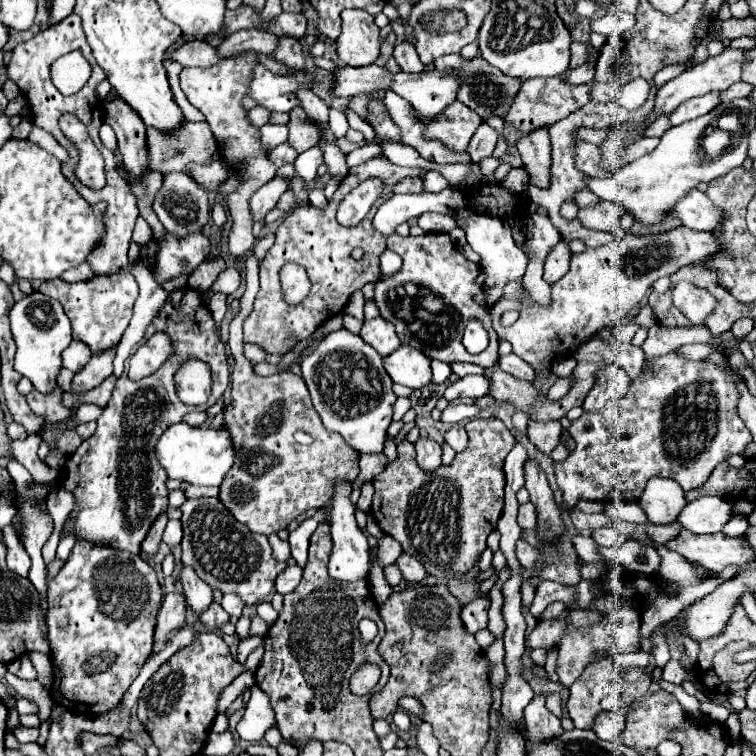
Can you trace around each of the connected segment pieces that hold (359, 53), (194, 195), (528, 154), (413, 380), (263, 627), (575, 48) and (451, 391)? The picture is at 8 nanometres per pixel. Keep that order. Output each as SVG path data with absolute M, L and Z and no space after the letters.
M343 10L343 32L337 40L337 54L345 66L375 64L381 50L379 28L365 10Z
M171 172L171 174L163 176L163 186L155 194L153 210L159 216L165 230L169 234L173 234L175 238L185 238L189 234L201 232L209 222L209 198L207 198L207 192L183 172Z
M539 128L539 132L531 132L531 136L523 136L517 146L523 168L529 174L529 184L537 188L549 188L551 184L551 144L547 136L547 128Z
M403 344L397 352L383 358L383 364L395 384L411 390L431 384L431 360L417 348Z
M259 616L251 618L249 636L265 636L265 634L267 634L267 630L269 630L269 624L267 624L263 618L259 618Z
M573 42L571 44L571 68L577 68L581 64L585 64L589 60L589 54L591 54L591 44L579 44L579 42Z
M465 376L445 390L447 400L455 400L461 396L471 396L471 398L481 398L489 394L489 380L485 376Z

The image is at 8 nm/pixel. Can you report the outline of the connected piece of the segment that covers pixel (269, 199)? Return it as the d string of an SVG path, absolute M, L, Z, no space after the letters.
M277 174L273 180L269 180L251 196L251 214L255 214L255 220L265 218L265 214L275 208L277 200L287 190L287 186L289 186L289 178Z

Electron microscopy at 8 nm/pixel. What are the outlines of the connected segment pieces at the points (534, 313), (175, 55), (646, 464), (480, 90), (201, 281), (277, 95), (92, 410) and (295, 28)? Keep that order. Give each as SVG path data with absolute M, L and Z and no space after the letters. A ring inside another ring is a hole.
M675 228L671 232L659 236L633 236L625 234L621 240L613 240L599 248L587 248L581 254L571 258L569 272L551 286L553 304L543 308L523 292L523 302L511 302L501 298L491 312L493 328L501 340L511 342L515 354L531 364L537 376L547 376L549 370L539 370L543 358L559 358L573 356L583 340L591 338L611 322L625 320L629 310L639 304L639 300L647 294L647 288L657 278L671 276L683 266L699 264L711 260L717 252L721 252L721 240L709 232L695 232L691 228ZM521 308L521 316L515 324L503 326L503 312Z
M189 40L181 44L167 58L173 62L179 62L181 66L201 66L201 68L219 62L215 46L207 42L199 42L199 40Z
M677 352L653 358L653 366L645 368L639 380L631 382L627 396L619 402L617 414L609 414L609 410L591 412L571 422L569 432L577 442L577 448L565 462L555 464L557 484L565 498L565 510L569 512L579 500L603 502L611 496L615 500L637 502L647 480L653 476L673 478L685 492L689 492L703 486L711 476L711 470L731 454L745 456L745 446L753 438L735 412L735 404L739 400L737 380L741 380L741 376L733 370L729 374L707 360L685 360Z
M447 54L437 60L437 68L439 70L459 70L461 88L459 88L457 100L465 104L467 108L471 108L473 112L477 112L483 120L487 116L503 116L503 112L507 112L507 106L511 106L515 92L519 92L521 88L519 80L511 80L511 76L503 76L503 72L487 64L487 60L483 60L481 56L477 56L475 60L463 60L459 54Z
M215 258L213 262L203 262L199 268L189 276L189 286L197 292L207 292L211 290L213 282L217 280L219 272L225 268L225 262L221 258Z
M263 64L253 72L249 96L271 112L289 112L299 106L295 92L299 88L313 88L313 76L299 72L297 76L275 76Z
M79 406L77 412L75 412L75 422L73 426L79 426L79 424L85 424L85 422L91 422L91 420L97 420L101 416L103 408L95 408L95 406Z
M283 12L275 24L265 24L269 28L269 32L273 32L275 36L281 34L291 34L295 38L303 38L305 36L305 28L307 28L307 20L303 14L289 14Z

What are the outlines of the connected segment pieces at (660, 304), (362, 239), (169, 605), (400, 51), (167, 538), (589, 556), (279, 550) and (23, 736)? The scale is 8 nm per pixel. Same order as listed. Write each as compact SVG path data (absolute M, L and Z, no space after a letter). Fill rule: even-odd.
M667 290L665 294L651 294L649 296L649 306L655 312L656 320L663 326L678 326L688 327L691 326L690 321L673 306L671 302L671 290Z
M373 158L373 160L367 160L365 164L355 166L355 168L349 170L347 178L337 188L337 192L333 194L333 198L327 202L325 208L315 208L311 204L297 206L281 222L281 226L277 228L275 244L271 246L267 256L259 262L261 288L259 288L257 298L255 298L255 308L253 308L253 312L247 316L247 320L243 324L245 342L257 344L267 354L281 354L283 356L283 354L291 352L301 340L309 338L325 320L329 320L331 316L339 314L345 308L345 304L349 302L353 292L361 290L365 284L377 282L381 278L379 254L387 246L385 246L385 236L379 234L373 228L373 224L371 224L375 208L379 206L379 202L387 200L385 192L389 194L393 184L397 184L401 178L419 176L423 172L425 170L419 170L419 168L395 166L387 158ZM369 178L379 178L385 184L379 202L375 202L375 206L371 208L371 212L365 216L365 220L359 226L355 226L355 228L339 226L335 222L335 212L337 212L339 202L355 186L359 186L363 180L369 180ZM355 248L363 250L363 258L361 260L353 260L351 258L351 252ZM287 262L295 262L295 264L303 266L307 270L309 280L311 280L311 290L309 290L307 298L301 304L295 304L295 306L291 306L291 304L287 304L283 300L283 290L281 290L281 282L279 282L279 270Z
M169 592L163 600L163 606L159 610L157 616L157 632L155 632L155 648L153 652L157 652L159 648L163 648L163 644L167 642L167 634L171 630L177 630L185 624L185 612L187 612L187 602L185 596L181 592Z
M407 40L395 44L393 56L395 56L397 64L401 66L401 72L423 72L425 70L423 62L419 60L419 54L415 52L415 48Z
M169 520L167 522L167 528L165 528L165 534L163 534L163 542L173 546L173 544L179 544L183 538L183 530L181 530L181 522L179 520Z
M581 534L573 536L573 546L577 550L577 556L583 562L601 562L601 556L597 554L597 544L593 538L583 538Z
M271 534L271 536L269 536L269 544L271 544L272 556L278 562L287 562L291 558L289 542L279 540L277 534Z
M17 724L15 728L13 728L13 736L19 740L19 742L35 742L37 740L37 736L39 736L39 728L25 728L25 726L21 726L21 724Z

